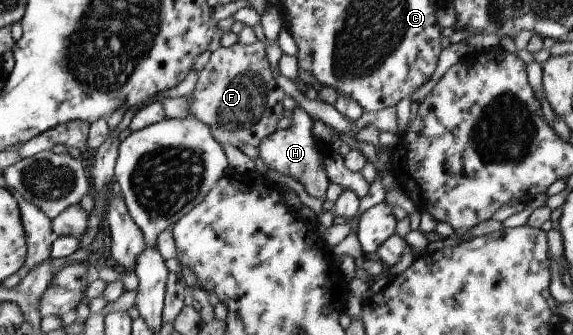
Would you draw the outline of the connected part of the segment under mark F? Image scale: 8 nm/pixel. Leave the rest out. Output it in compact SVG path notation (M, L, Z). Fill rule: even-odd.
M260 41L248 46L234 43L228 48L218 47L208 56L208 62L198 75L194 89L188 95L190 106L188 106L188 117L196 118L204 122L210 128L212 138L221 146L240 146L245 144L250 147L257 147L258 143L265 136L270 136L276 130L277 121L282 119L282 98L284 92L276 85L274 77L264 54L264 44Z

